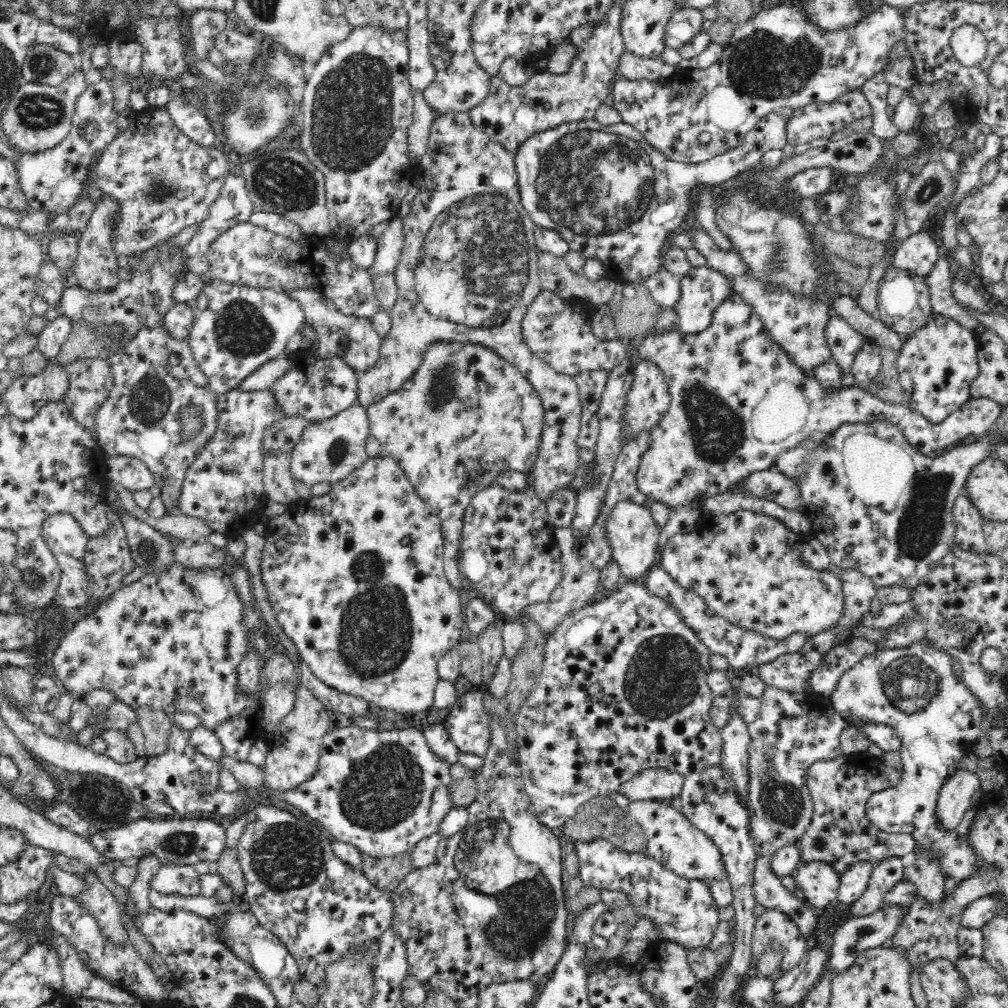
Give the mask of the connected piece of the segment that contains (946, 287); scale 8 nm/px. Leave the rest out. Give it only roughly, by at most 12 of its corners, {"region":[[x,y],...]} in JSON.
{"region":[[947,255],[925,277],[936,315],[980,336],[988,328],[954,295]]}

